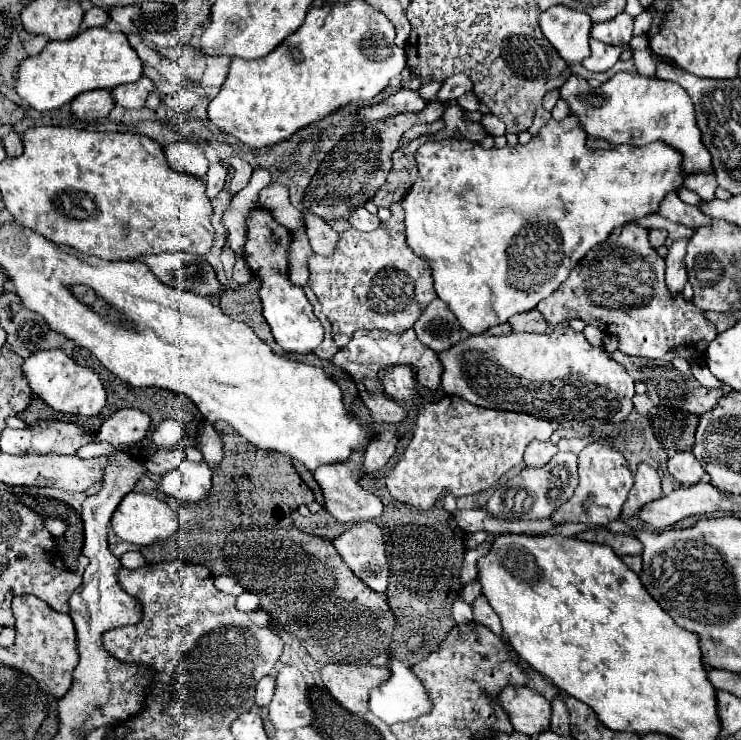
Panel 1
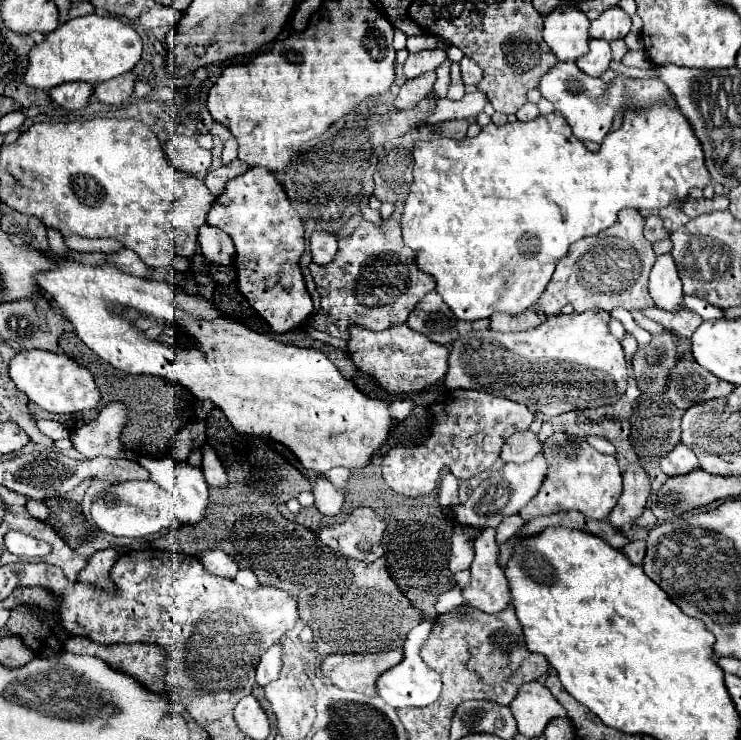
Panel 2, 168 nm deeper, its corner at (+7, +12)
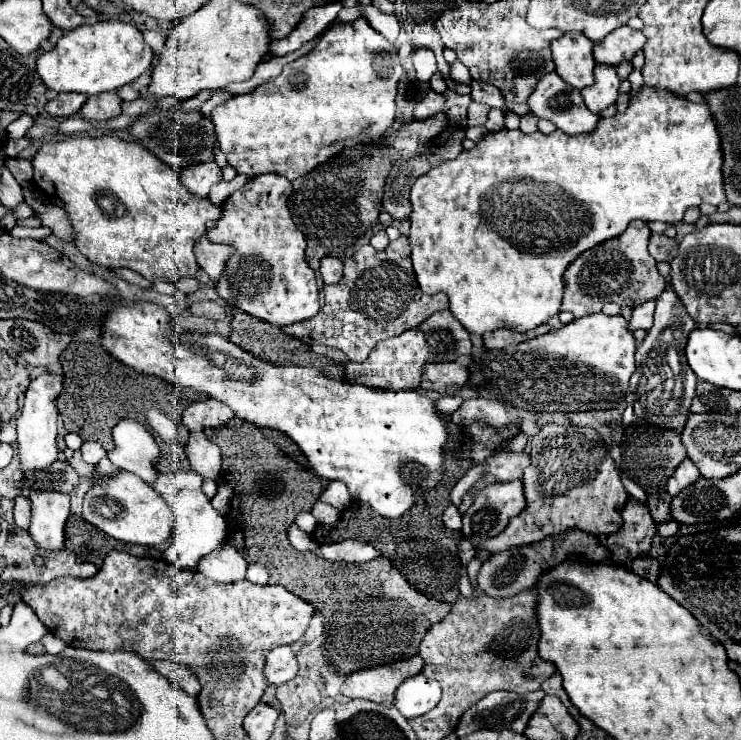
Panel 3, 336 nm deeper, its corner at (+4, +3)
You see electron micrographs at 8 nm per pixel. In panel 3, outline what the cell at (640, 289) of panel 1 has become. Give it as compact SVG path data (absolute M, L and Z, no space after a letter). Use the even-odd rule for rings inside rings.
M631 221L631 225L619 237L607 239L601 245L583 251L575 261L569 263L563 273L565 293L561 311L571 311L575 317L599 313L603 303L617 303L637 307L659 295L665 279L657 273L655 259L649 255L649 227L643 221Z

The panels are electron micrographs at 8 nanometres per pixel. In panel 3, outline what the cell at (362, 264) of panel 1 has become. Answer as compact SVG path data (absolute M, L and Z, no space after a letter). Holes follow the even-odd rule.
M401 235L397 241L391 241L387 249L375 251L371 245L363 245L353 257L345 259L345 269L343 269L343 279L333 285L325 285L325 307L309 321L301 321L295 325L285 325L283 331L291 337L301 339L307 345L313 343L323 343L335 349L341 349L351 361L365 361L367 353L383 339L395 337L403 333L405 329L411 329L419 323L423 323L431 313L445 309L447 307L447 297L443 293L437 295L425 295L419 289L419 283L415 281L415 271L411 265L409 257L409 239L407 235Z

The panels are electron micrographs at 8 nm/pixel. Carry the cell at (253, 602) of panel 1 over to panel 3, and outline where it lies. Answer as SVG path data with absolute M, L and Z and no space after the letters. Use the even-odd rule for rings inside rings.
M259 563L249 565L247 581L251 581L253 585L267 585L267 569L263 565L259 565Z

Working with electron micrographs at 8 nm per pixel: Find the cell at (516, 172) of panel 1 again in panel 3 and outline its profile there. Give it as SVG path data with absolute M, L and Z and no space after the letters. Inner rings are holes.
M643 83L639 91L631 97L629 107L625 113L617 113L609 119L599 121L599 129L591 137L571 137L565 135L563 131L555 131L551 135L543 135L541 131L535 131L531 135L525 135L523 131L509 131L501 129L495 133L489 133L483 137L473 149L463 149L455 159L441 163L439 167L433 167L429 173L421 175L413 187L411 187L411 231L409 231L409 243L411 243L411 261L413 269L417 275L417 283L423 293L435 295L435 293L445 293L449 297L449 309L455 315L455 319L461 321L461 325L469 333L483 335L487 331L495 331L499 327L513 329L513 331L531 331L537 325L545 323L549 317L559 313L561 297L563 297L563 271L571 263L571 259L577 259L583 251L615 237L621 235L629 221L641 219L641 221L663 221L663 223L679 223L683 219L683 213L701 203L709 205L719 205L725 203L725 193L723 193L723 177L721 177L721 153L719 153L719 133L715 129L715 123L711 121L711 111L703 103L691 103L685 99L679 99L671 95L667 89L655 89L653 85Z

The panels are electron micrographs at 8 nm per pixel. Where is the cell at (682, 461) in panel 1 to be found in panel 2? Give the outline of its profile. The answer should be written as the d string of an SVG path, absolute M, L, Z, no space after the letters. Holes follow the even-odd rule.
M678 444L670 454L660 458L658 464L666 476L682 476L698 468L698 458L688 446Z

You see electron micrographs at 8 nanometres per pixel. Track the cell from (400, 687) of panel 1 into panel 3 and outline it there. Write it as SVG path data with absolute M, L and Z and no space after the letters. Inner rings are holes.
M415 675L399 685L399 689L395 691L393 705L401 711L401 715L411 719L435 709L439 699L441 699L439 681L429 679L425 675Z

